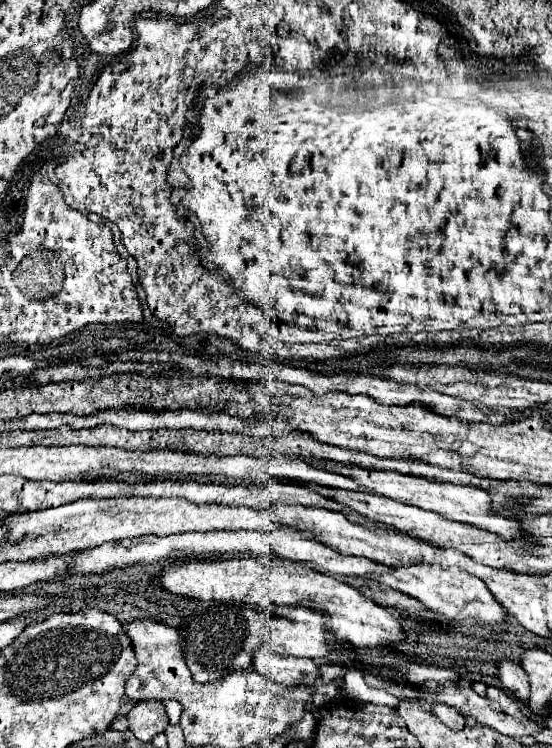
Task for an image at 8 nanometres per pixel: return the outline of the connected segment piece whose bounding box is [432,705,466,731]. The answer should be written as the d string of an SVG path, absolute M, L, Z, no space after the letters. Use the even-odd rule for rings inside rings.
M434 705L432 711L434 711L436 715L444 715L444 725L448 725L448 727L454 729L454 731L460 731L460 729L464 727L464 723L466 723L466 717L464 717L464 715L454 713L454 709L450 709L450 707L446 707L446 705Z

